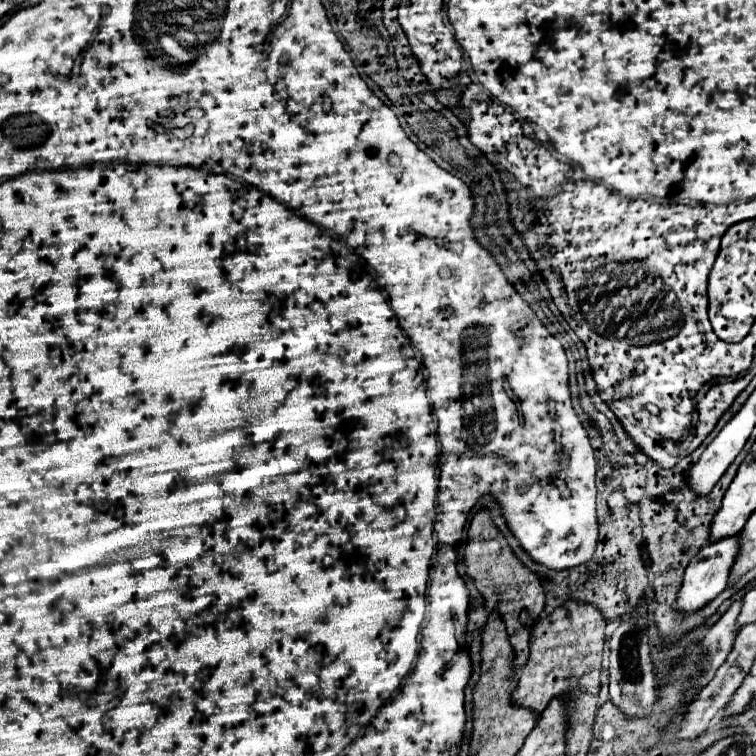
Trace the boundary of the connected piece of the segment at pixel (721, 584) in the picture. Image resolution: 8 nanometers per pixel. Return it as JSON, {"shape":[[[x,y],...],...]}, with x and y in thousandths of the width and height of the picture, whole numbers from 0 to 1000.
{"shape":[[[978,706],[972,712],[954,712],[930,722],[930,728],[925,728],[925,733],[911,743],[906,754],[903,775],[896,786],[890,804],[901,810],[919,810],[927,802],[933,802],[938,794],[943,794],[954,780],[959,780],[967,749],[972,743],[972,733],[978,733]]]}

